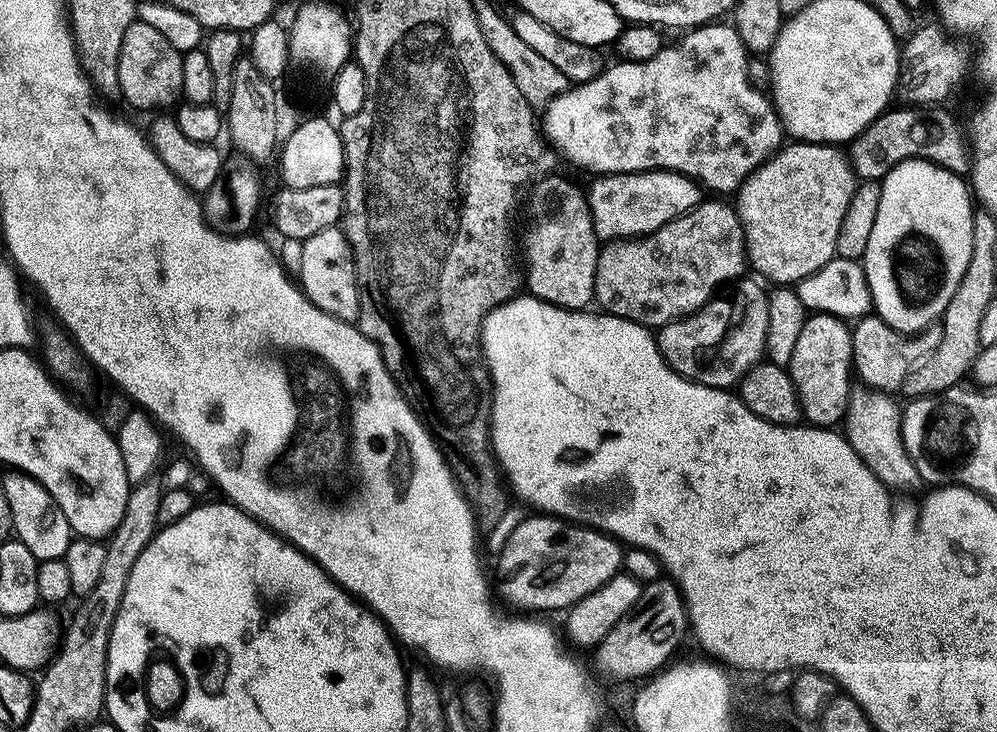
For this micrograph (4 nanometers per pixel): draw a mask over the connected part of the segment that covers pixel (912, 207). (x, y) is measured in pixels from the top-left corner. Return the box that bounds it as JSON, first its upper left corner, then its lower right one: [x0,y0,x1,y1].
[862,160,977,336]

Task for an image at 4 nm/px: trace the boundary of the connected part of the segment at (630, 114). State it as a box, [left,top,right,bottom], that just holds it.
[546,22,786,194]

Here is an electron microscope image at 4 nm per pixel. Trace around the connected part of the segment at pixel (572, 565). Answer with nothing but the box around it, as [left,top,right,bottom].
[498,514,625,614]

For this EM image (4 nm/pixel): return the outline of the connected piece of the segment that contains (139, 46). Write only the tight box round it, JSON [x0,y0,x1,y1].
[120,23,184,112]

